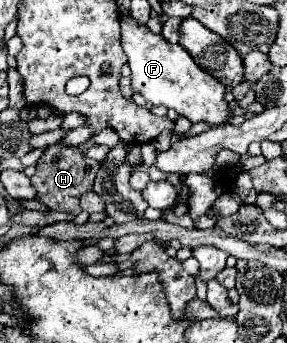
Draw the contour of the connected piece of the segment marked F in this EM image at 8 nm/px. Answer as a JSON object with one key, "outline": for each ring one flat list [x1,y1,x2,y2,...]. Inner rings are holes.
{"outline":[[122,16,120,24,122,46,128,56,128,66,132,70,132,90,142,92,148,104,162,104,166,108,174,108,192,124,206,122,210,126,218,126,232,118,230,106,224,100,226,88,222,86,222,82,212,78,208,72,200,70,180,44,166,42,160,34,152,34,146,26,134,22,134,18,130,16]]}

